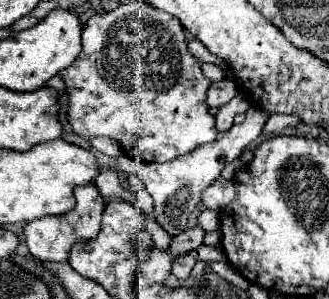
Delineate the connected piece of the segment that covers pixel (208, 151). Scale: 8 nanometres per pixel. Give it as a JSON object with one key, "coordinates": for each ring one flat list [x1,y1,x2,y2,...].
{"coordinates":[[250,107,246,111,246,121,242,121,240,125,234,125,230,131,226,131,224,135,220,135,216,141,212,141,210,145,202,145,196,151,176,157,174,161,168,163,138,163,132,159,132,171,142,173,148,193,154,199,154,211,156,211,156,223,170,235,178,235,182,233,182,225,188,225,188,217,194,209,194,205,200,203,200,195,202,189,206,189,208,185,212,185,222,169,236,161,242,155,242,151,260,137,264,123,268,121,268,113,264,109,258,107]]}

